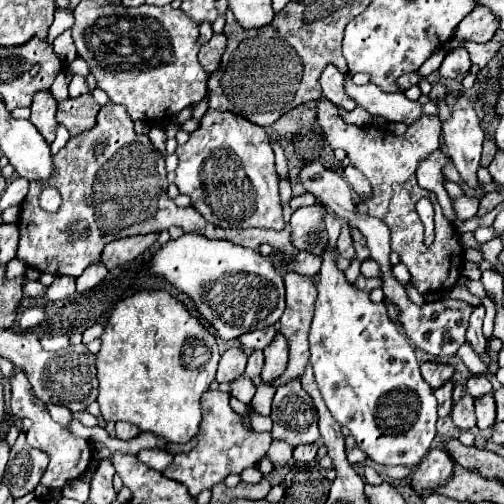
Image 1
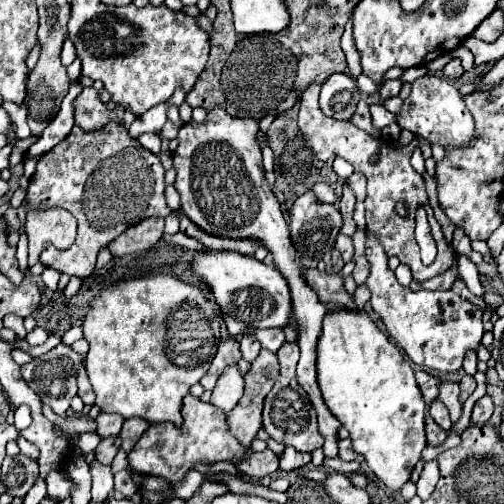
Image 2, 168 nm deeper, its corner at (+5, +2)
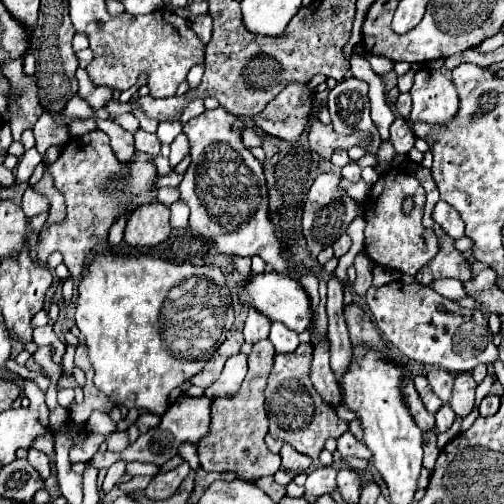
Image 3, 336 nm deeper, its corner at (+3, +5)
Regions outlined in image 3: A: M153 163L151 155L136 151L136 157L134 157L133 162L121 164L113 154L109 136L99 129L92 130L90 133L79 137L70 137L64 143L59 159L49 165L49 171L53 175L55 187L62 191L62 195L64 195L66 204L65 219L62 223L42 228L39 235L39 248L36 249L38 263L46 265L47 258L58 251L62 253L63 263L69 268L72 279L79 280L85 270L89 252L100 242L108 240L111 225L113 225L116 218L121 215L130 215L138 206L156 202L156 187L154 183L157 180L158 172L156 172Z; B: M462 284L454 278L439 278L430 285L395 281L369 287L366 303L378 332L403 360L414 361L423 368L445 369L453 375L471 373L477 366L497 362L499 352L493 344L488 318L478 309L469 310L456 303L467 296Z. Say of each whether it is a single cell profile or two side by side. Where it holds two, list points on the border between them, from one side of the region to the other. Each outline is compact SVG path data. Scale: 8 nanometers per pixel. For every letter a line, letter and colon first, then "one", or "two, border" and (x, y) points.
A: one
B: two, border (428, 286), (444, 297), (455, 301)

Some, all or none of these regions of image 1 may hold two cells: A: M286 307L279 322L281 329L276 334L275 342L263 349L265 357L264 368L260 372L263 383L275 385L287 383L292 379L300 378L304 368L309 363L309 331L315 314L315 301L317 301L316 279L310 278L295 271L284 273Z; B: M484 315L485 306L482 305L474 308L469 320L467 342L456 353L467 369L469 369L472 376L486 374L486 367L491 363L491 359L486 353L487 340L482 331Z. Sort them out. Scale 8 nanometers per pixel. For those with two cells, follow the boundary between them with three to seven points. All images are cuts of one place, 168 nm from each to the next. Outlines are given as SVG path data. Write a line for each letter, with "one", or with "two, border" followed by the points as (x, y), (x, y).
A: two, border (279, 331), (287, 343), (288, 359), (285, 370), (273, 382), (274, 384)
B: two, border (467, 341), (473, 352), (486, 366)

